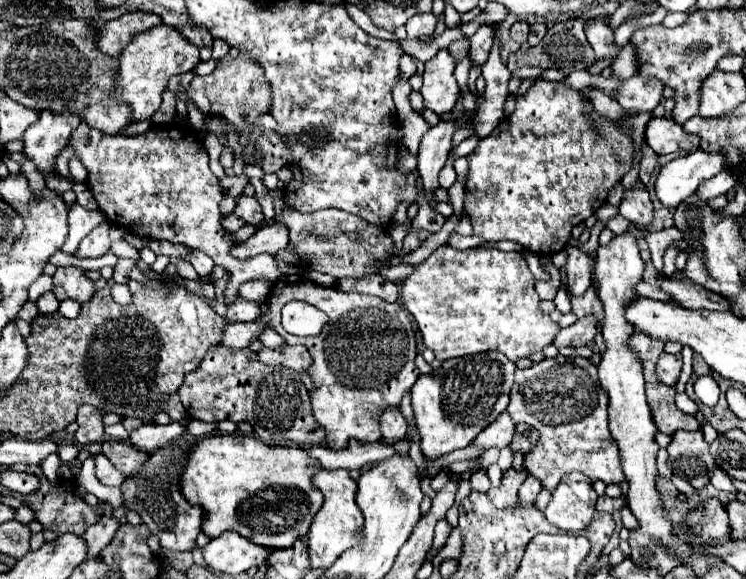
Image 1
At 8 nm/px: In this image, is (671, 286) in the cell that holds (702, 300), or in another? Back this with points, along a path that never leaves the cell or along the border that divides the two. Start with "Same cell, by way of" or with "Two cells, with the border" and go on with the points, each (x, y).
Same cell, by way of (687, 294)

